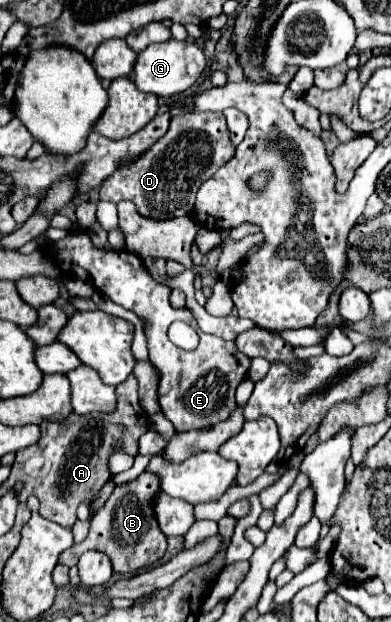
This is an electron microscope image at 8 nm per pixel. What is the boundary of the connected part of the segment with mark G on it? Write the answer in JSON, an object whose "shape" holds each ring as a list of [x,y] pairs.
{"shape":[[[169,39],[165,43],[153,43],[151,47],[147,47],[147,51],[139,53],[131,79],[135,81],[137,89],[143,93],[153,93],[157,97],[173,97],[193,87],[205,67],[207,61],[201,47],[187,41]]]}

